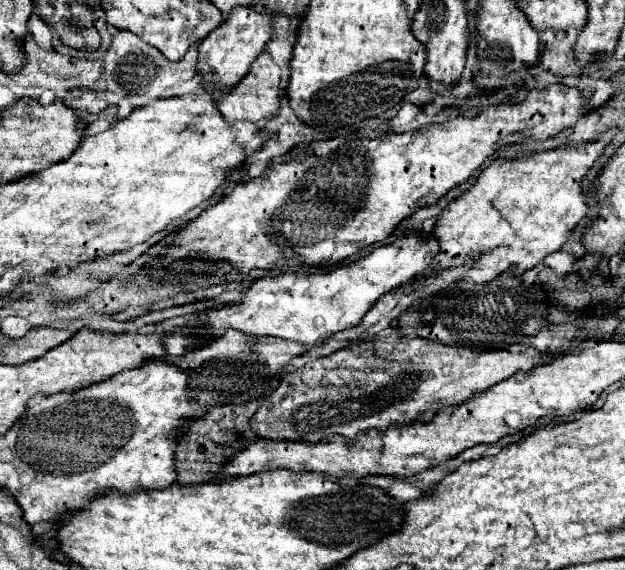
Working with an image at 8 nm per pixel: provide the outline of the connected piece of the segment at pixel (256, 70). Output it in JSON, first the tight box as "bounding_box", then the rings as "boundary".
{"bounding_box":[214,51,282,121],"boundary":[[[264,51],[256,57],[250,71],[242,77],[240,83],[230,87],[228,91],[220,91],[214,99],[218,103],[220,113],[226,121],[260,121],[264,117],[276,115],[278,111],[278,99],[280,99],[280,81],[282,81],[282,69],[274,63],[274,59]]]}

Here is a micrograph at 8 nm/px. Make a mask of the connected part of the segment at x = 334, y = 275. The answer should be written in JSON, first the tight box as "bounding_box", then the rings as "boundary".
{"bounding_box":[194,231,440,345],"boundary":[[[408,231],[390,245],[374,247],[374,251],[364,259],[350,265],[338,265],[328,273],[288,271],[274,277],[260,277],[250,285],[242,303],[224,305],[218,311],[210,311],[208,323],[196,327],[194,333],[218,337],[230,327],[256,337],[274,335],[280,339],[314,345],[318,339],[326,339],[332,333],[358,325],[362,315],[380,299],[380,295],[426,271],[438,255],[438,249],[440,243],[432,233]]]}

